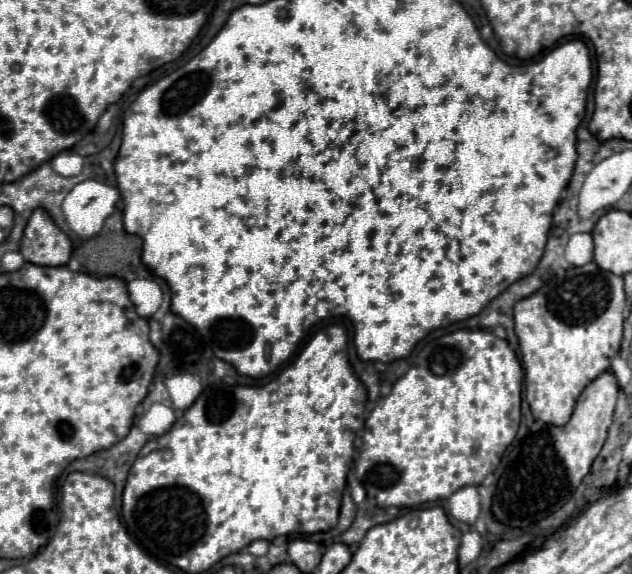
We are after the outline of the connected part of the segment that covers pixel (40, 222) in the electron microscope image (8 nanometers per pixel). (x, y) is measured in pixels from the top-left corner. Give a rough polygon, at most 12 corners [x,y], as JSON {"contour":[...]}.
{"contour":[[46,210],[30,216],[20,242],[24,260],[64,266],[70,238]]}

